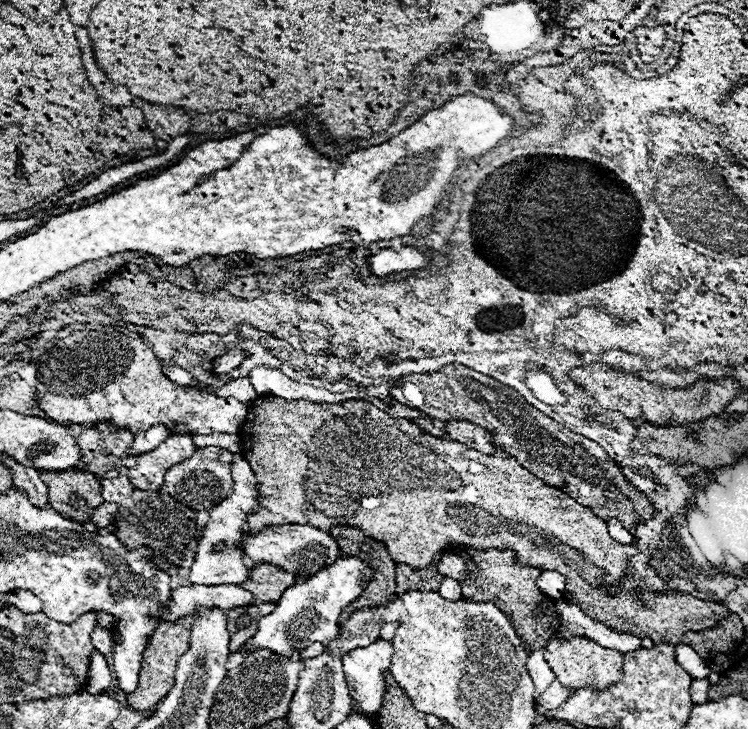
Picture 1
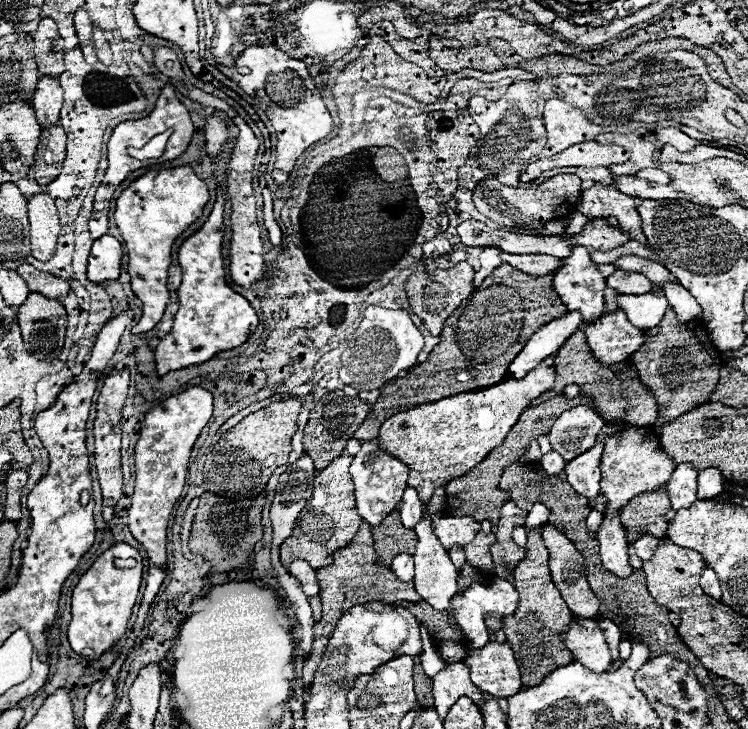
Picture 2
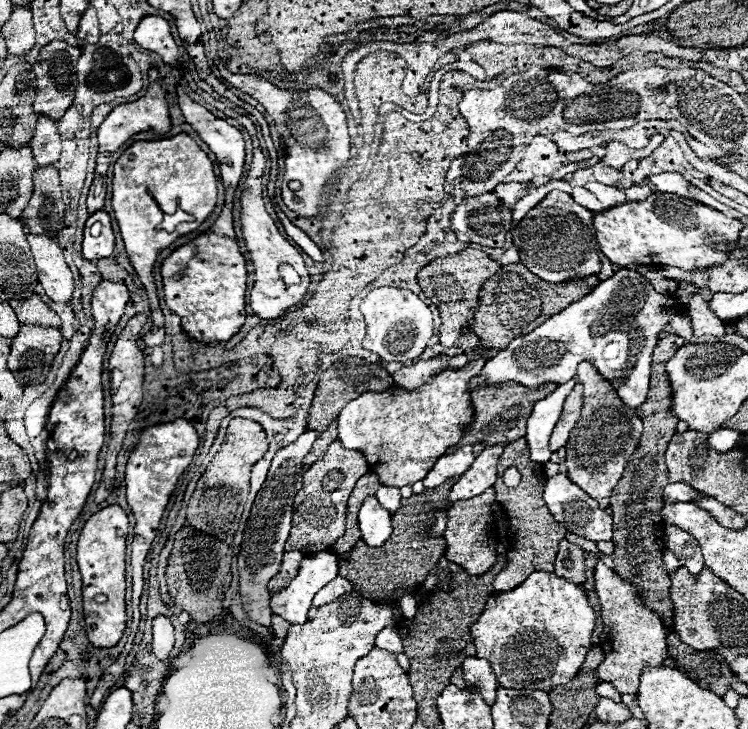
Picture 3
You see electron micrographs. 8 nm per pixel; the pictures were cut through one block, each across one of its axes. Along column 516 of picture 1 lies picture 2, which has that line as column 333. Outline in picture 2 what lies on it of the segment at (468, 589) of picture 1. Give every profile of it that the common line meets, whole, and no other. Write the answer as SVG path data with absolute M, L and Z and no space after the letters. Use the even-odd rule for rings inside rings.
M362 522L354 544L338 550L334 554L334 562L326 568L318 568L316 576L318 576L318 584L320 584L320 600L322 600L324 614L322 614L322 620L314 624L314 650L308 658L308 666L304 666L304 672L302 672L304 688L308 688L312 684L314 672L318 670L318 664L320 664L324 648L328 646L328 640L334 632L334 626L352 606L366 604L366 602L378 602L378 600L382 600L382 602L402 602L402 600L416 602L416 600L422 600L422 596L418 596L418 592L414 590L414 582L406 584L402 580L398 580L388 566L382 566L378 562L372 532L370 532L370 526L366 522Z

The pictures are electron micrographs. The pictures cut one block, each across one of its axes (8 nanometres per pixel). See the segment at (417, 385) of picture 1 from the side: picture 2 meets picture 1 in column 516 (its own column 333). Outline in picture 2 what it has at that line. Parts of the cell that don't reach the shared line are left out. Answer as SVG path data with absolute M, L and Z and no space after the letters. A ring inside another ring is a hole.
M340 390L330 392L320 404L316 404L316 408L310 412L310 420L304 428L304 440L302 440L304 454L314 460L316 470L326 468L334 458L342 456L346 442L354 436L354 432L358 430L362 420L366 420L368 414L370 414L370 406L366 402L362 402L356 396L348 396Z

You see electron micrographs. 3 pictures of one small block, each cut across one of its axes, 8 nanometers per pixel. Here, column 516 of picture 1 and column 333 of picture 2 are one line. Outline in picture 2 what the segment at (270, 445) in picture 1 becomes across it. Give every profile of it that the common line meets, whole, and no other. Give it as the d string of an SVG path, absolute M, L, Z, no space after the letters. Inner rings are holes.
M340 456L334 462L330 462L328 468L324 468L314 478L312 498L306 502L306 506L298 514L292 536L288 536L288 540L282 542L282 546L280 546L280 560L286 570L298 558L306 560L316 570L324 568L324 566L332 564L334 552L338 548L346 548L356 538L362 518L356 514L354 486L352 486L350 474L348 474L350 464L352 464L350 456Z

